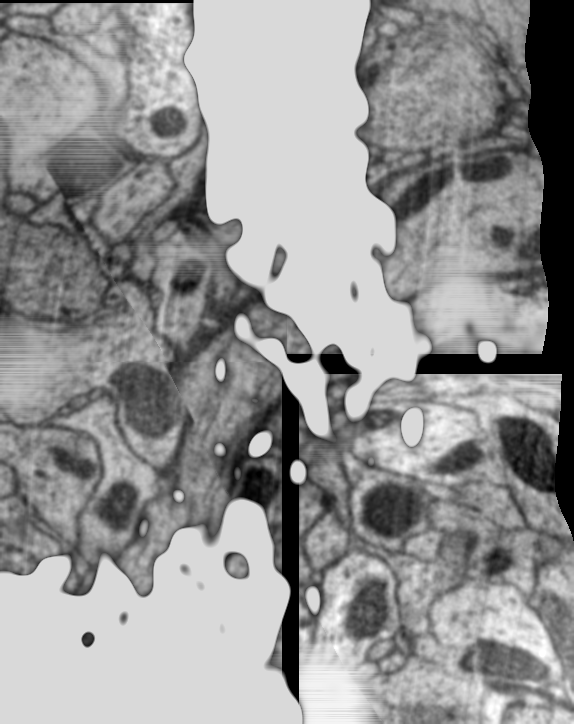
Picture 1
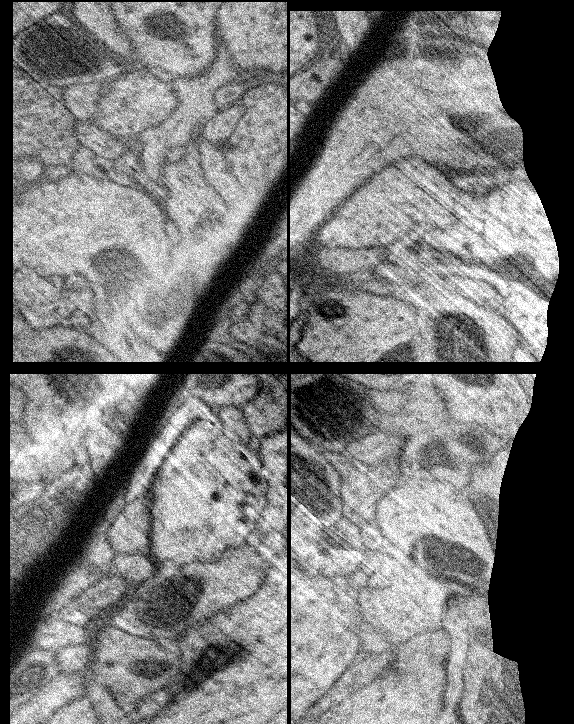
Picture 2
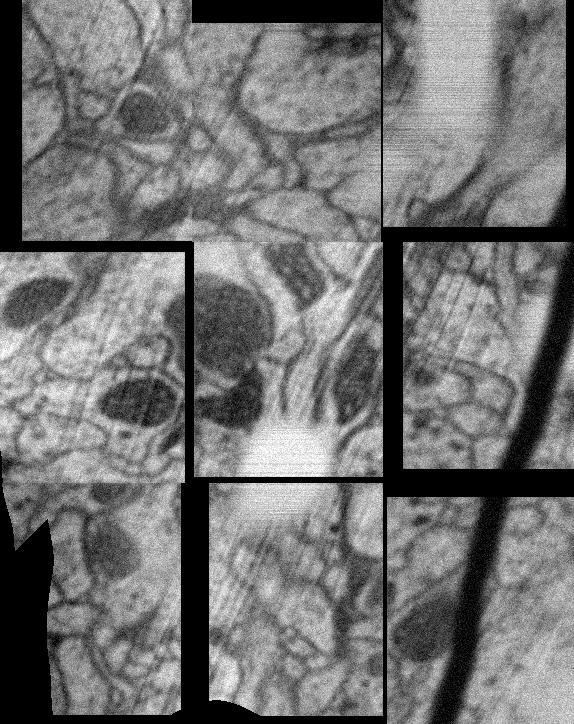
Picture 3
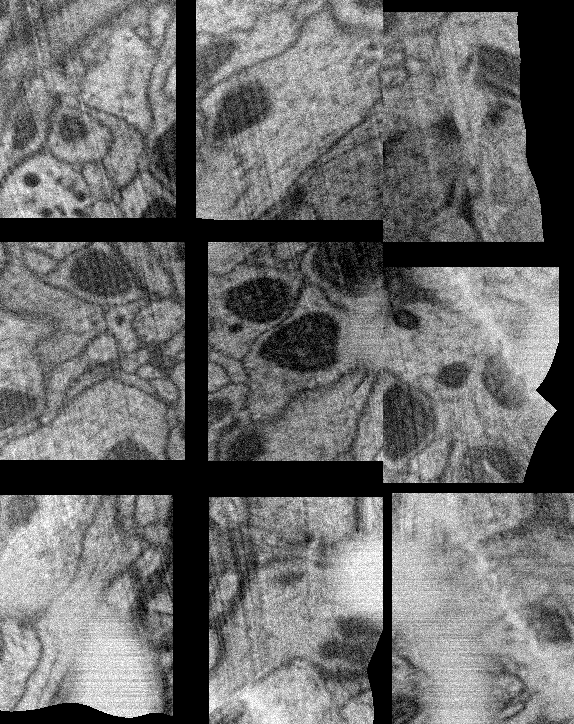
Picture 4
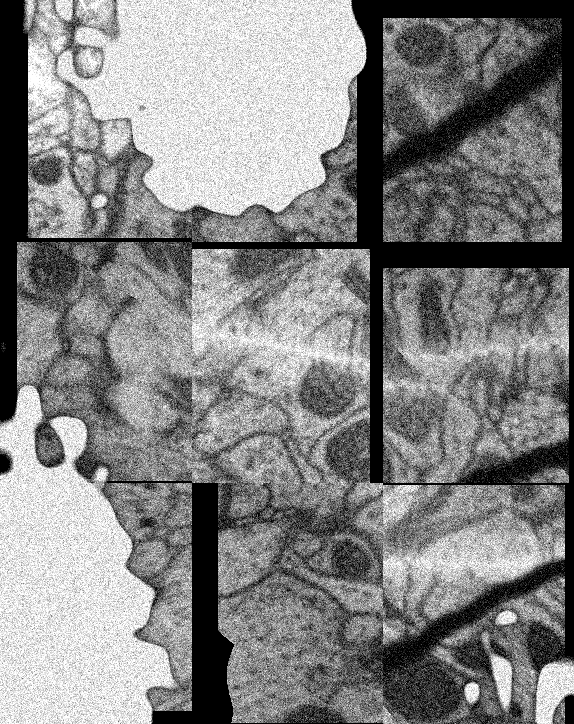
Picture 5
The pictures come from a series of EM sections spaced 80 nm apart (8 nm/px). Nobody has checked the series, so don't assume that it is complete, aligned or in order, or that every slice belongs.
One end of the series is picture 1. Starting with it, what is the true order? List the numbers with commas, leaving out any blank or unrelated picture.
1, 2, 4, 3, 5

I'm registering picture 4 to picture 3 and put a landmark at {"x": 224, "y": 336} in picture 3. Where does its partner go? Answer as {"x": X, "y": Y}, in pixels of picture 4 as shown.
{"x": 346, "y": 258}

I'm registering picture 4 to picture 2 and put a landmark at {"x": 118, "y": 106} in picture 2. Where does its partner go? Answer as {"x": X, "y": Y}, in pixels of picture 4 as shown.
{"x": 143, "y": 324}

